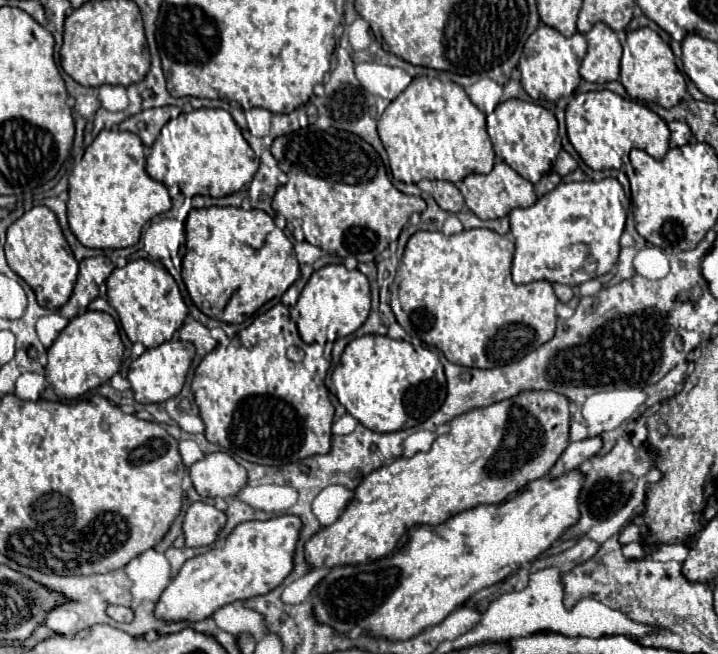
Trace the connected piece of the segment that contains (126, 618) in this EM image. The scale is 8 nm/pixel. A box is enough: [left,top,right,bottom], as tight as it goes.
[106,606,134,622]

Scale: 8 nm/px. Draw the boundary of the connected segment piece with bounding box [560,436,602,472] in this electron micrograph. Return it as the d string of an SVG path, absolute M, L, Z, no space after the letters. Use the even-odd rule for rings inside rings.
M586 438L582 442L572 442L560 456L560 466L564 472L576 470L584 460L590 460L598 450L602 448L602 440L596 438Z

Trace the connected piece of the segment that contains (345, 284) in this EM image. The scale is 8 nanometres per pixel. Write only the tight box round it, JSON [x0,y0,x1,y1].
[296,264,370,358]

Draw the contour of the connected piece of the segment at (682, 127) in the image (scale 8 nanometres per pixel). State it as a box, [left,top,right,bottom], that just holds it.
[668,122,692,146]

